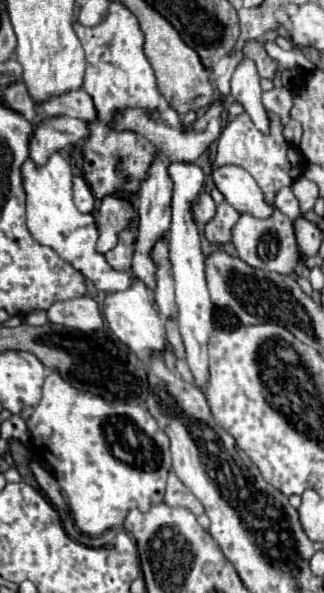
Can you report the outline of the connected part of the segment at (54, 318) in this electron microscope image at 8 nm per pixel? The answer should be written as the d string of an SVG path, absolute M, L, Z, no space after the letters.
M82 295L70 301L58 301L46 311L46 315L56 325L72 327L84 333L92 333L104 327L102 311L90 295Z

